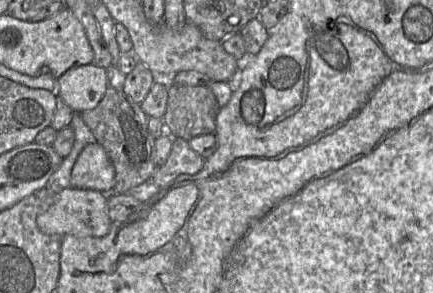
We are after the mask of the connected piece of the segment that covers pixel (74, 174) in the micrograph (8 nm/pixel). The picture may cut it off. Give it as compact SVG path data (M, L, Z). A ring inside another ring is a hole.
M98 143L85 146L71 172L71 188L110 194L115 184L115 169L104 148Z

